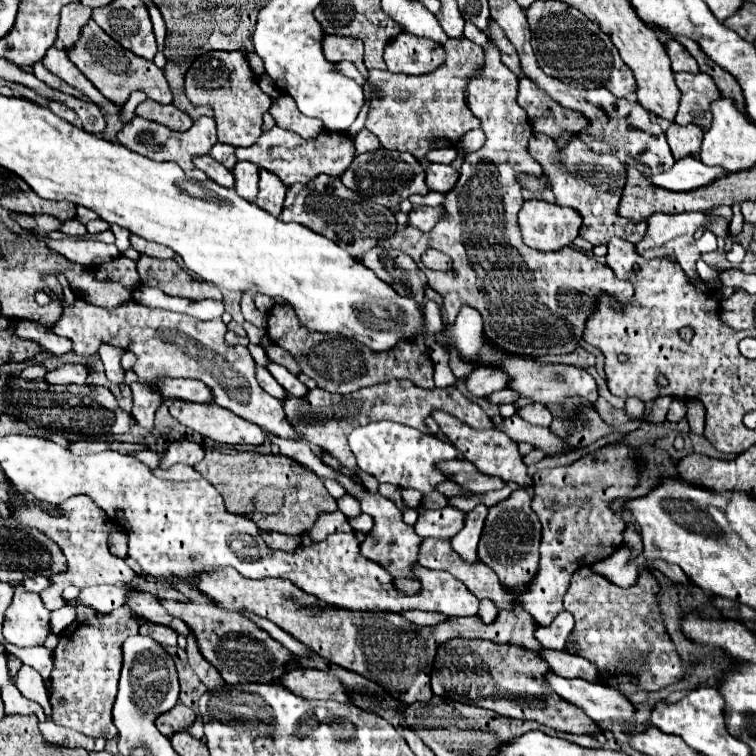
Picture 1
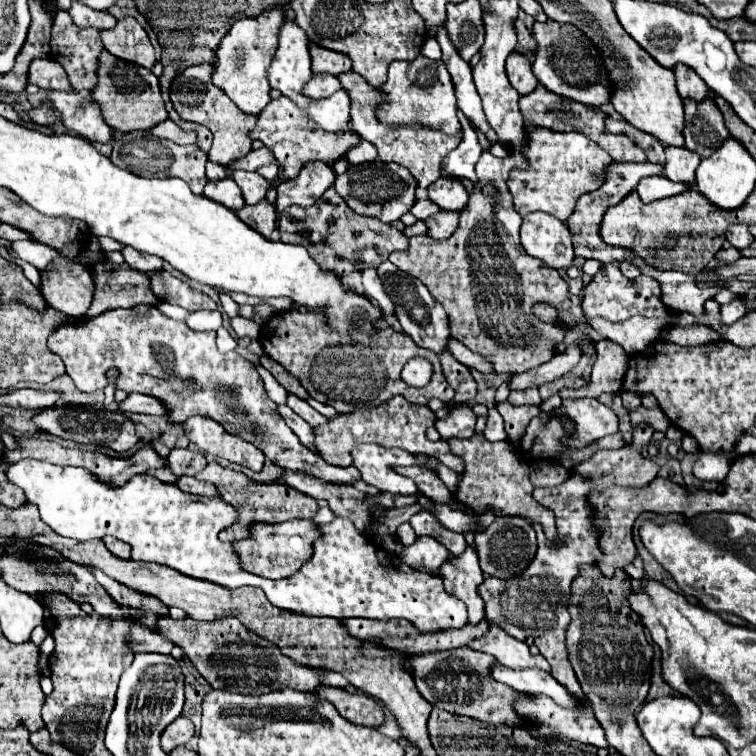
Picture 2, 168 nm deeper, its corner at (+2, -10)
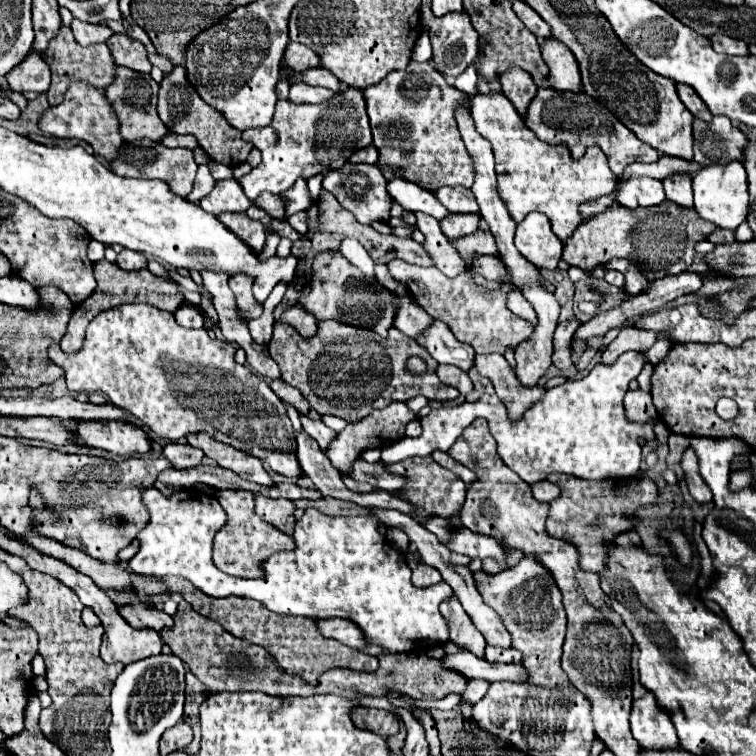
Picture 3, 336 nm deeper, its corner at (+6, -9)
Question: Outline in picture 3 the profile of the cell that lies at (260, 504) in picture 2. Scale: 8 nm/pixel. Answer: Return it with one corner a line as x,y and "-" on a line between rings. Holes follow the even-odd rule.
256,496
256,514
268,522
270,526
278,528
280,532
292,536
294,532
294,502
290,500
272,500
272,498
264,498
264,496

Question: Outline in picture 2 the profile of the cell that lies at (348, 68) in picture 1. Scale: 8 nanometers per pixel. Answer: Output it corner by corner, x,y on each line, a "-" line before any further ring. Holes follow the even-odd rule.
330,73
312,75
310,83
306,83
306,95
314,95
314,97
328,97
338,89
342,89
342,83
338,81
338,77

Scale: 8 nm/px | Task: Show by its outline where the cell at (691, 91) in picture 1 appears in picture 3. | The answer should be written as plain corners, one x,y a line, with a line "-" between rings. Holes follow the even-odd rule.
714,118
710,124
702,122
702,120
694,120
694,162
702,164
702,166
710,166
710,164
730,164
734,160
744,162
744,148
746,148
748,140
746,136
734,128
730,124
728,118

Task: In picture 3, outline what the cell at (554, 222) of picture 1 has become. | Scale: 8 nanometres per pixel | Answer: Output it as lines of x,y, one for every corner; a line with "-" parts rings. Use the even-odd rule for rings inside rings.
530,212
516,228
516,248
536,268
556,270
562,256
562,242
552,232
550,220
540,212

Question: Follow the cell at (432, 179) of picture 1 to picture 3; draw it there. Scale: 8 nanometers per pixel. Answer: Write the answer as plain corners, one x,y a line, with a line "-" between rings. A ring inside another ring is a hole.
444,186
438,190
436,198
446,204
450,212
470,212
478,214
478,202
474,198
474,192
464,186

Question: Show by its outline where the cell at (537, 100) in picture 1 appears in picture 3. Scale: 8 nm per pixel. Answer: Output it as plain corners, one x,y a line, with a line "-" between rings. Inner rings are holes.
538,88
536,98
530,104
526,126
542,140
552,146
566,146
570,154
578,160
590,146
598,146
604,150
608,158
610,170
620,178
624,168
632,162
656,162
660,152
646,146
638,140
610,110
606,110
600,102
580,92
560,92
554,88

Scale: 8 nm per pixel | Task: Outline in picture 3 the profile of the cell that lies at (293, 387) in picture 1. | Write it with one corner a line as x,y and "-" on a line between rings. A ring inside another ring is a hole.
302,416
302,426
304,426
306,434
318,442
318,446
320,446
322,452
326,452
328,446
330,446
330,442
336,438
336,432
330,430
330,428
328,428
324,422
320,422
320,420
310,420
308,416

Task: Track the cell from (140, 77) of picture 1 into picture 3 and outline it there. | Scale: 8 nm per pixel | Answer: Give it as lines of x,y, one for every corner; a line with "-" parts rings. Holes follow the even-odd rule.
122,66
116,68
118,74
114,78
114,82
106,88
106,96
112,102
112,108
120,120
120,132
122,138
126,142
138,142
138,140
152,140
152,142
160,142
168,130
166,126
162,126
162,120
158,118
156,112
156,100
158,100
158,84
150,78
150,76
142,76
138,72
126,70

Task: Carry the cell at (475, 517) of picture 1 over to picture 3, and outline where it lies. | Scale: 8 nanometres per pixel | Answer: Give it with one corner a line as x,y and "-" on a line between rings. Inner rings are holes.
452,596
450,600
446,600
442,606
440,606
440,612
442,616
446,618
448,622
448,628
450,628
450,636
448,636
448,642
456,644
458,648
462,650
468,650
472,652
474,656
478,658
484,658
484,646
486,646
486,640
484,636
474,630
468,614
462,610
462,604
458,602
456,596

